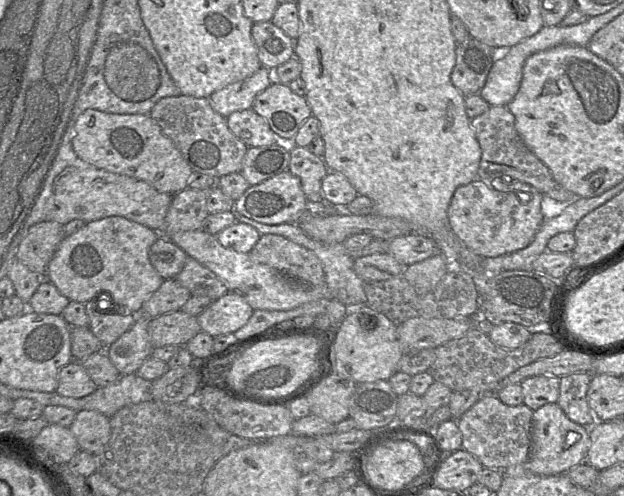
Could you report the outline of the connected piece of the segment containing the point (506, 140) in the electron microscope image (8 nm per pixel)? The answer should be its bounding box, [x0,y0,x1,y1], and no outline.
[470,106,553,194]

